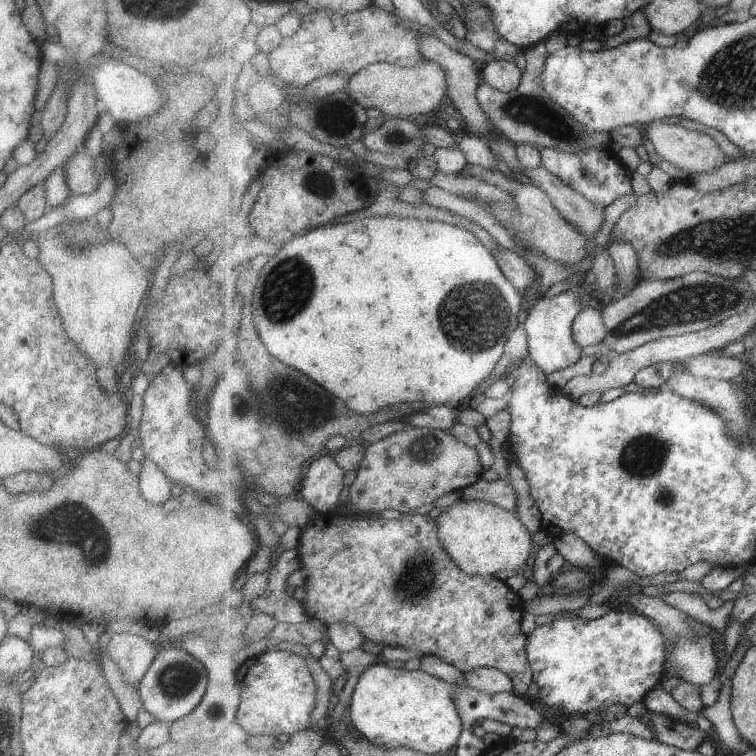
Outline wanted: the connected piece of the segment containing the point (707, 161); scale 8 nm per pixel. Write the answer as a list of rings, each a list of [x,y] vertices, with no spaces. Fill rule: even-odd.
[[[660,120],[650,122],[646,127],[645,137],[656,145],[656,150],[665,161],[670,162],[673,166],[685,171],[686,177],[683,179],[690,179],[696,175],[704,174],[704,172],[716,172],[720,170],[726,162],[729,162],[728,154],[722,150],[720,142],[704,132],[690,130],[678,124],[662,124]]]

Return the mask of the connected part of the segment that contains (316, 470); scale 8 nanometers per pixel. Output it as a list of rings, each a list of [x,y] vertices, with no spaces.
[[[334,454],[316,459],[306,472],[304,486],[301,486],[303,497],[324,515],[340,510],[342,492],[346,488],[346,471],[334,458]]]

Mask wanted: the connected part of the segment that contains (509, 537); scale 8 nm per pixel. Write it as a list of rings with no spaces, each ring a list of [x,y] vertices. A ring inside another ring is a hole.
[[[457,500],[454,504],[446,506],[446,510],[437,517],[437,521],[444,546],[460,565],[460,568],[471,575],[488,576],[496,574],[500,570],[509,570],[512,574],[516,574],[524,564],[528,564],[532,552],[537,551],[535,538],[518,516],[518,512],[506,510],[491,502]]]

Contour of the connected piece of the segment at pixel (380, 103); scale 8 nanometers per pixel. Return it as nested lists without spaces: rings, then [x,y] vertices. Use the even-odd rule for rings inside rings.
[[[428,58],[413,67],[403,67],[395,63],[373,63],[352,76],[346,91],[366,109],[378,108],[387,118],[417,118],[439,106],[449,105],[446,69],[439,62]]]

